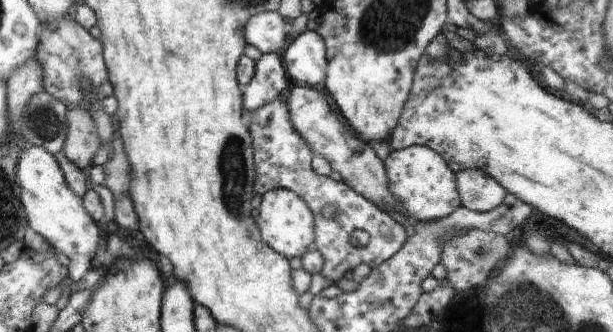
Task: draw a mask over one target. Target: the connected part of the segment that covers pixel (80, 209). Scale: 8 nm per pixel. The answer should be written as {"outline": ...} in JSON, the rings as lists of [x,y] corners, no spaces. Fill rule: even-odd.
{"outline":[[[26,145],[16,169],[19,179],[20,194],[23,195],[24,211],[28,226],[58,253],[71,259],[93,259],[95,243],[99,243],[101,233],[92,215],[85,210],[83,199],[79,198],[66,183],[63,169],[56,161],[57,157],[49,154],[40,146]]]}

